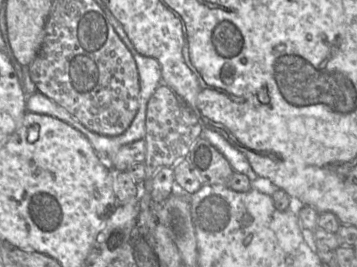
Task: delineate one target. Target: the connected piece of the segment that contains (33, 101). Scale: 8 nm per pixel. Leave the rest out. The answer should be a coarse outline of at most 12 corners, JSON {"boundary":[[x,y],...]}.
{"boundary":[[36,91],[26,98],[26,110],[65,121],[82,132],[93,146],[90,134],[113,139],[80,124],[66,109]]}

